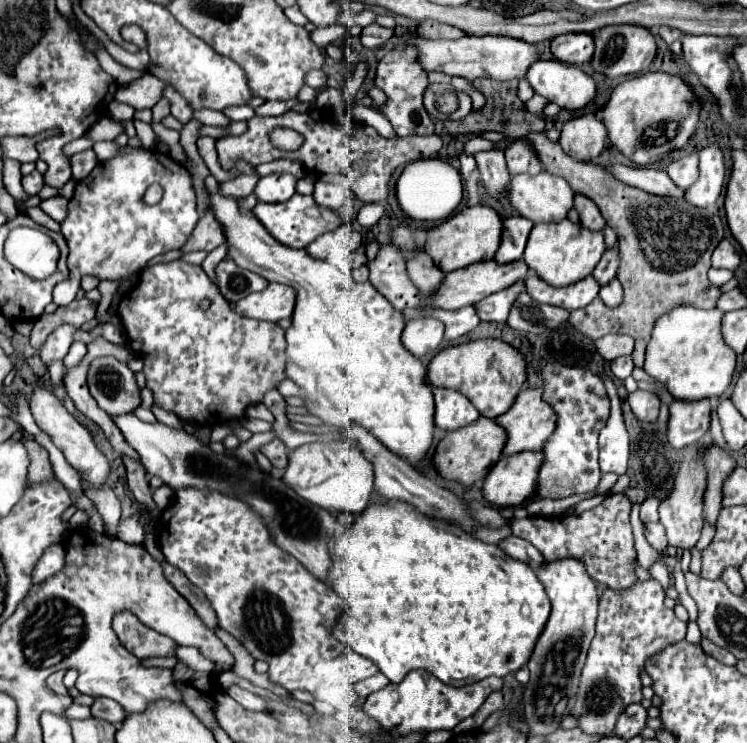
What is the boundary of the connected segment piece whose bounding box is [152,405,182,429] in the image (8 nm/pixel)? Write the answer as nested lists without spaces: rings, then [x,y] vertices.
[[[154,405],[154,407],[152,407],[152,413],[156,415],[156,419],[158,419],[160,423],[164,423],[164,425],[168,425],[168,427],[182,429],[182,421],[180,421],[180,419],[176,419],[176,417],[174,417],[174,413],[164,413],[164,411],[162,411],[162,407],[158,407],[158,405]]]

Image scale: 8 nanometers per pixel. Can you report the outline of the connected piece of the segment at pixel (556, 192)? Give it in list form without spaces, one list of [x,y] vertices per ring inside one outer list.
[[[538,173],[536,177],[512,177],[508,197],[512,207],[532,223],[554,223],[566,219],[574,207],[574,191],[562,177]]]

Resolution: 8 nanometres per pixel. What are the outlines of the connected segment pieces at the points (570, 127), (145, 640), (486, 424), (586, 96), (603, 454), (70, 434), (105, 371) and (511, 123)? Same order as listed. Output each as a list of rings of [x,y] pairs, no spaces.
[[[588,113],[568,121],[560,133],[558,143],[566,155],[578,161],[592,161],[608,143],[606,127],[594,113]]]
[[[126,609],[118,611],[114,615],[112,629],[118,635],[120,643],[140,659],[146,659],[146,657],[174,657],[174,651],[178,647],[170,637],[160,635],[154,629],[146,627],[144,623],[138,621],[136,615],[132,615]]]
[[[480,417],[478,421],[474,421],[474,425],[458,429],[458,433],[448,433],[444,439],[440,439],[434,453],[434,469],[440,477],[448,481],[472,485],[476,481],[482,481],[490,467],[500,459],[504,443],[506,443],[504,429],[498,427],[492,419]]]
[[[536,61],[526,73],[532,89],[562,109],[582,109],[592,101],[596,85],[590,75],[574,65],[562,65],[560,61]]]
[[[612,397],[612,411],[606,429],[600,433],[600,471],[602,473],[626,473],[626,463],[630,455],[630,440],[622,419],[620,401]]]
[[[34,389],[32,395],[30,395],[30,411],[34,415],[34,421],[36,425],[48,433],[54,441],[54,445],[66,455],[68,463],[76,469],[76,471],[82,471],[86,473],[88,481],[92,485],[106,485],[106,477],[110,473],[110,465],[106,461],[106,457],[98,451],[98,447],[94,445],[92,441],[92,435],[64,409],[64,405],[60,403],[60,399],[56,399],[56,395],[48,389]]]
[[[98,357],[88,365],[88,389],[108,415],[132,413],[140,405],[134,373],[116,357]]]
[[[478,79],[478,81],[474,81],[474,87],[486,95],[484,109],[480,113],[468,113],[460,121],[446,121],[444,123],[446,133],[450,133],[450,135],[480,135],[484,131],[498,131],[498,133],[504,133],[506,137],[514,139],[514,137],[524,137],[524,133],[544,131],[544,119],[524,111],[524,103],[516,95],[518,81],[508,81],[504,85],[504,83],[498,83],[492,79]]]

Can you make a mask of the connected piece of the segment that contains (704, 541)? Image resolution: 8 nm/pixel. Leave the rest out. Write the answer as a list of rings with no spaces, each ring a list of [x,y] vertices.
[[[704,523],[702,531],[703,533],[701,534],[701,537],[696,544],[696,548],[699,549],[700,551],[708,547],[708,545],[711,543],[715,535],[716,528],[713,525]]]

